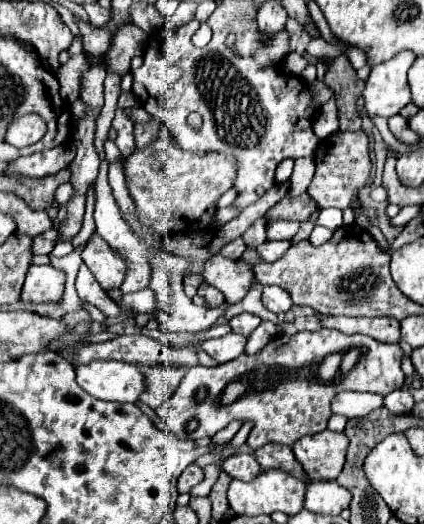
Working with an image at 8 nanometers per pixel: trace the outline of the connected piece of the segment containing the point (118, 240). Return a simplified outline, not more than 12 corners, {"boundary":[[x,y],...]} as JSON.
{"boundary":[[95,179],[95,231],[127,261],[123,293],[149,287],[149,245],[121,219],[107,183]]}

